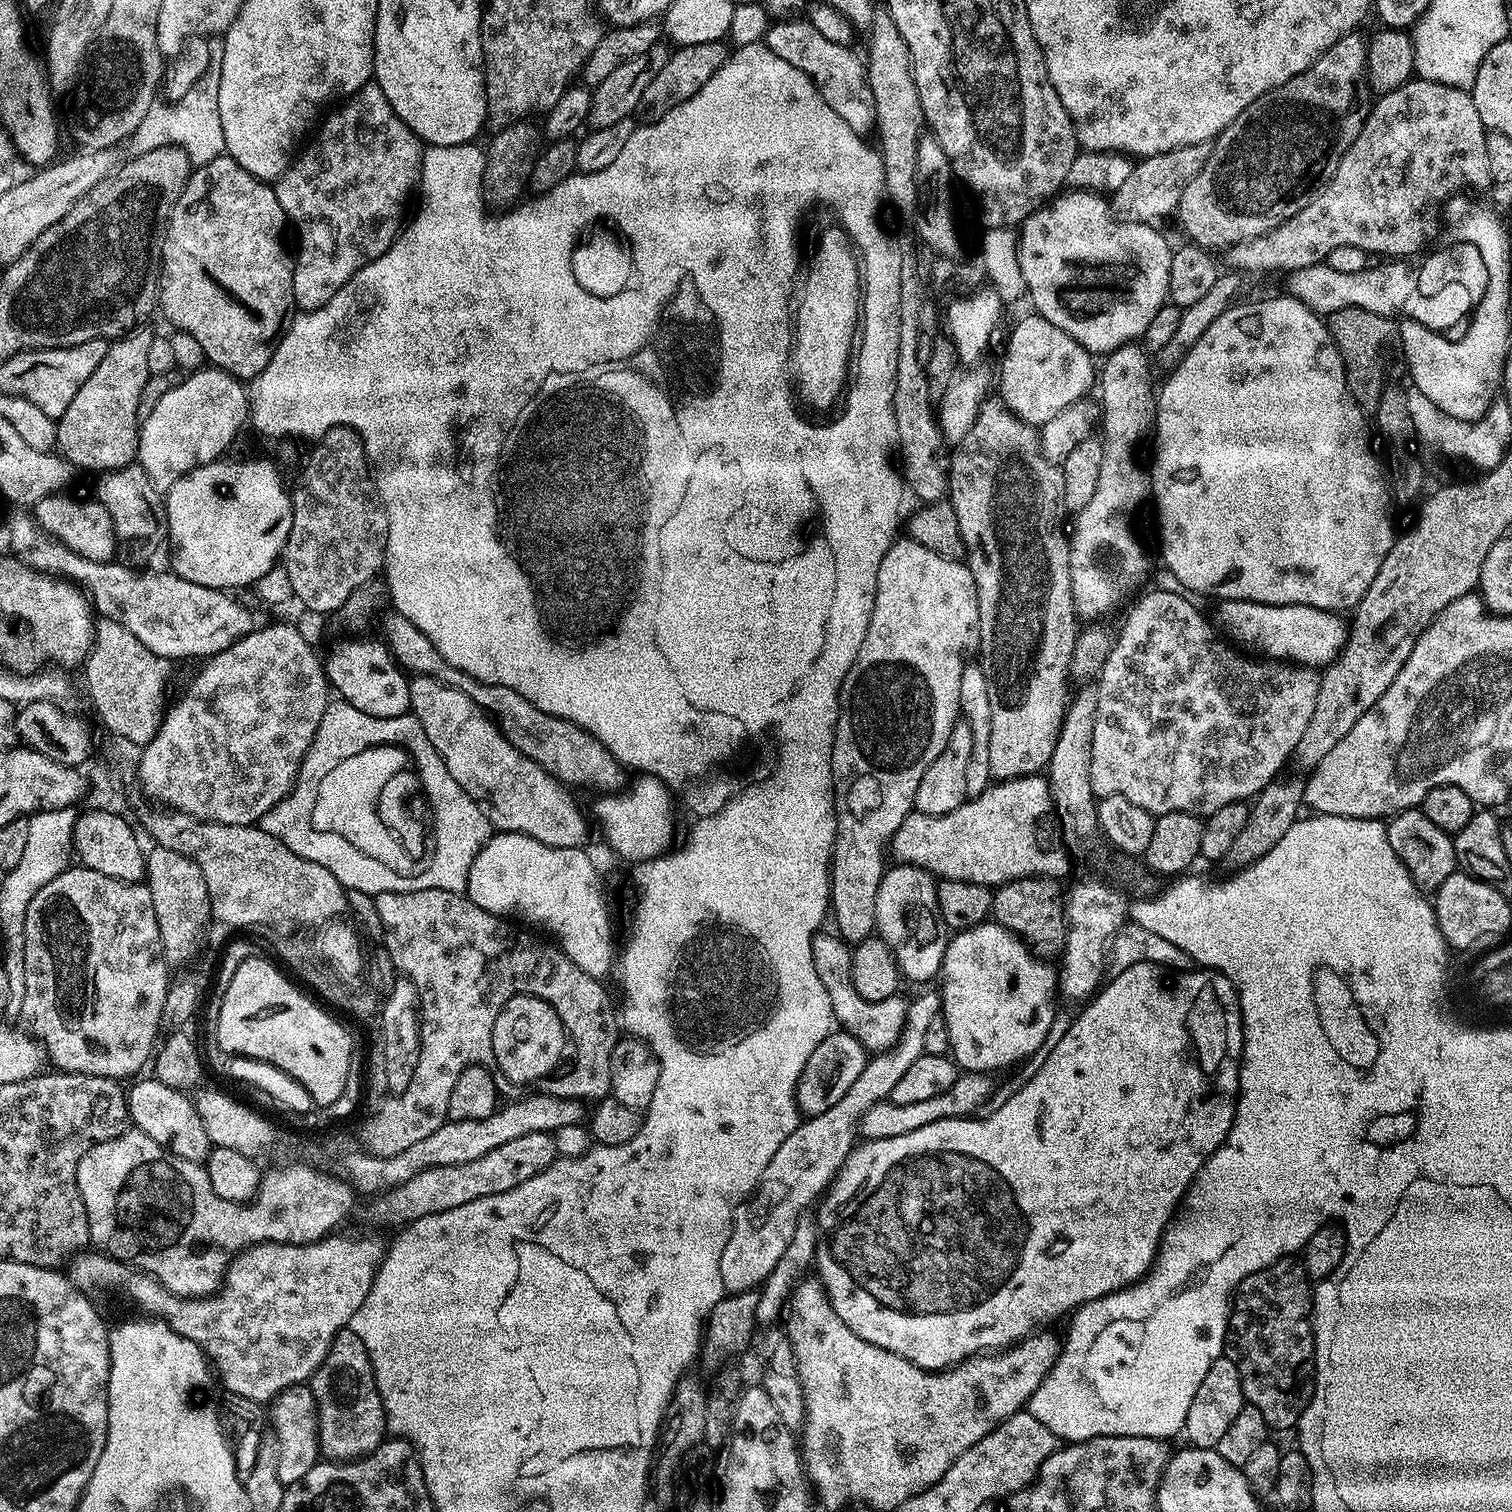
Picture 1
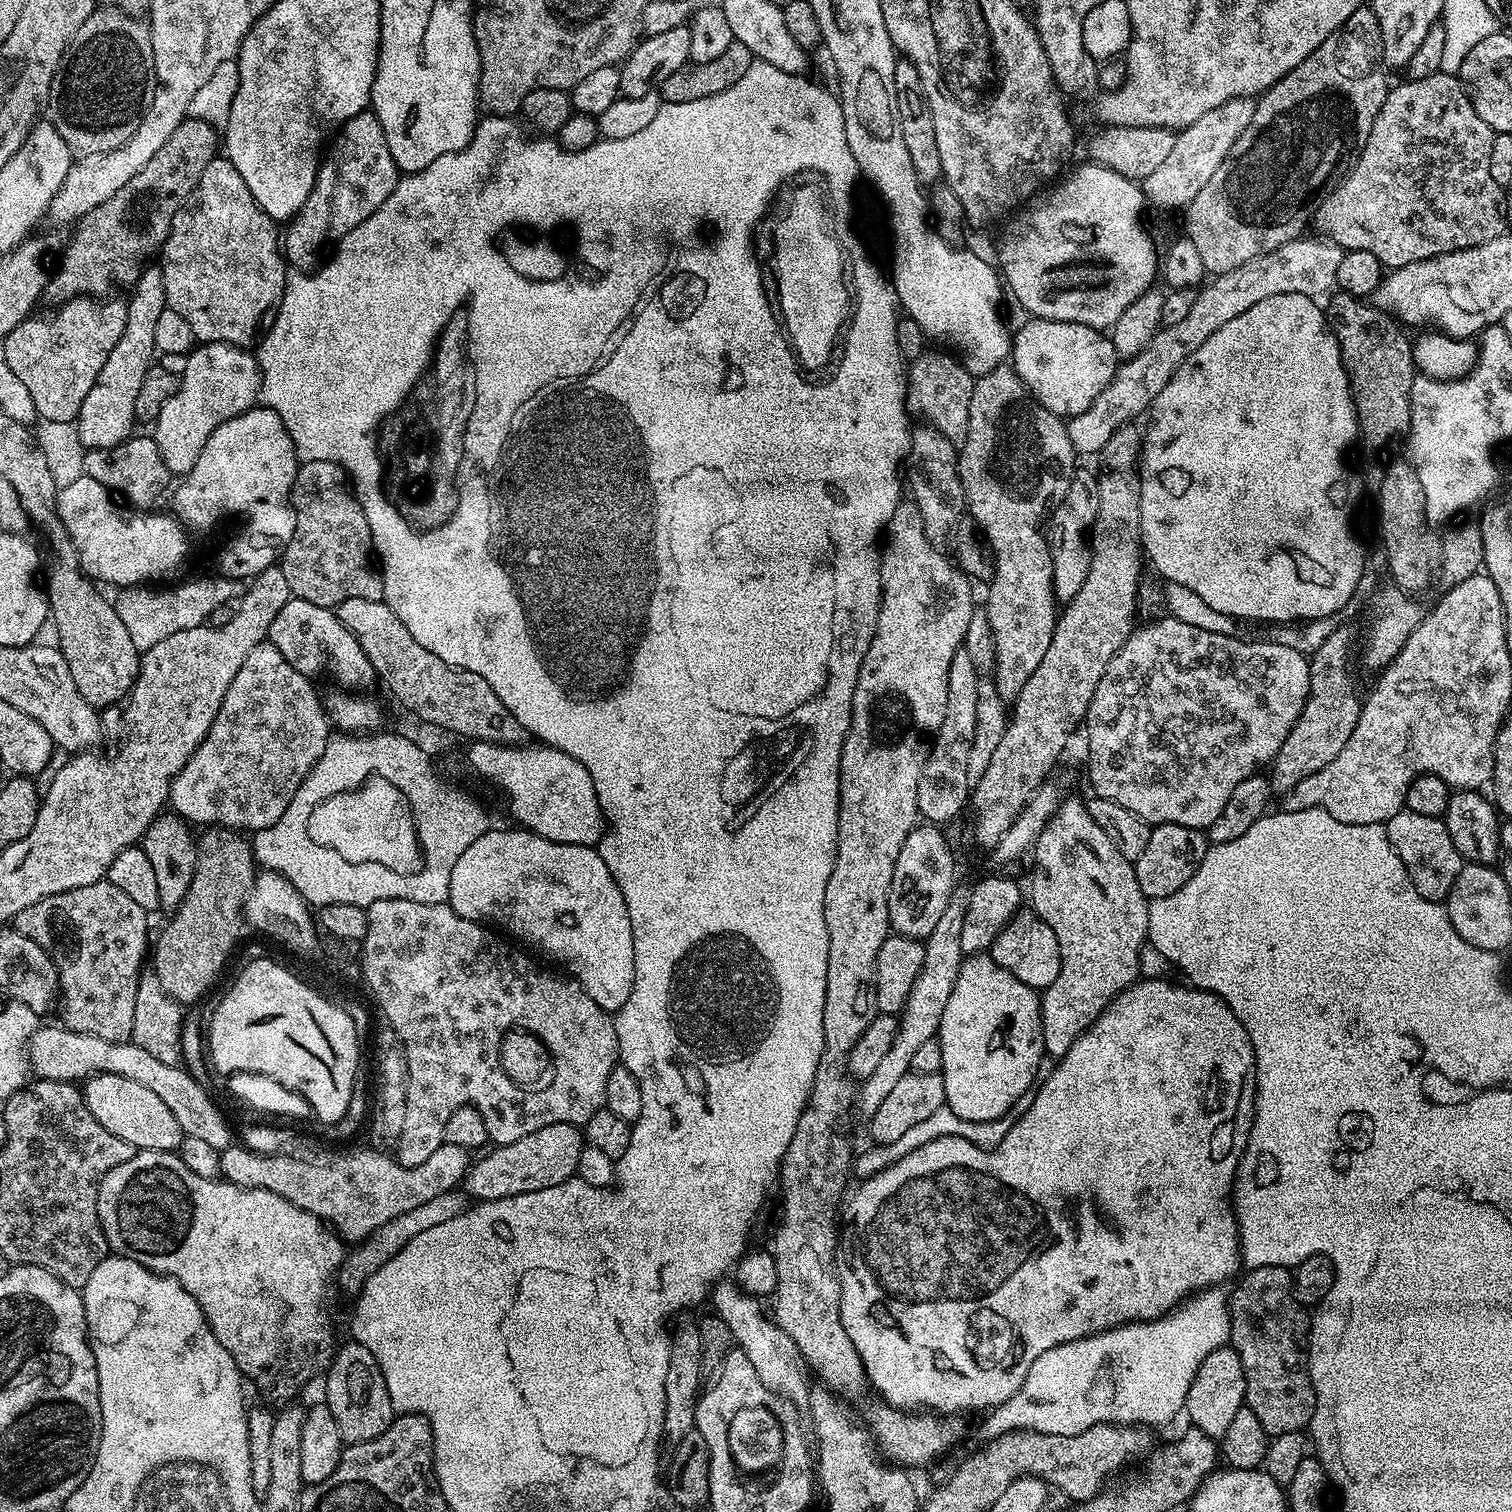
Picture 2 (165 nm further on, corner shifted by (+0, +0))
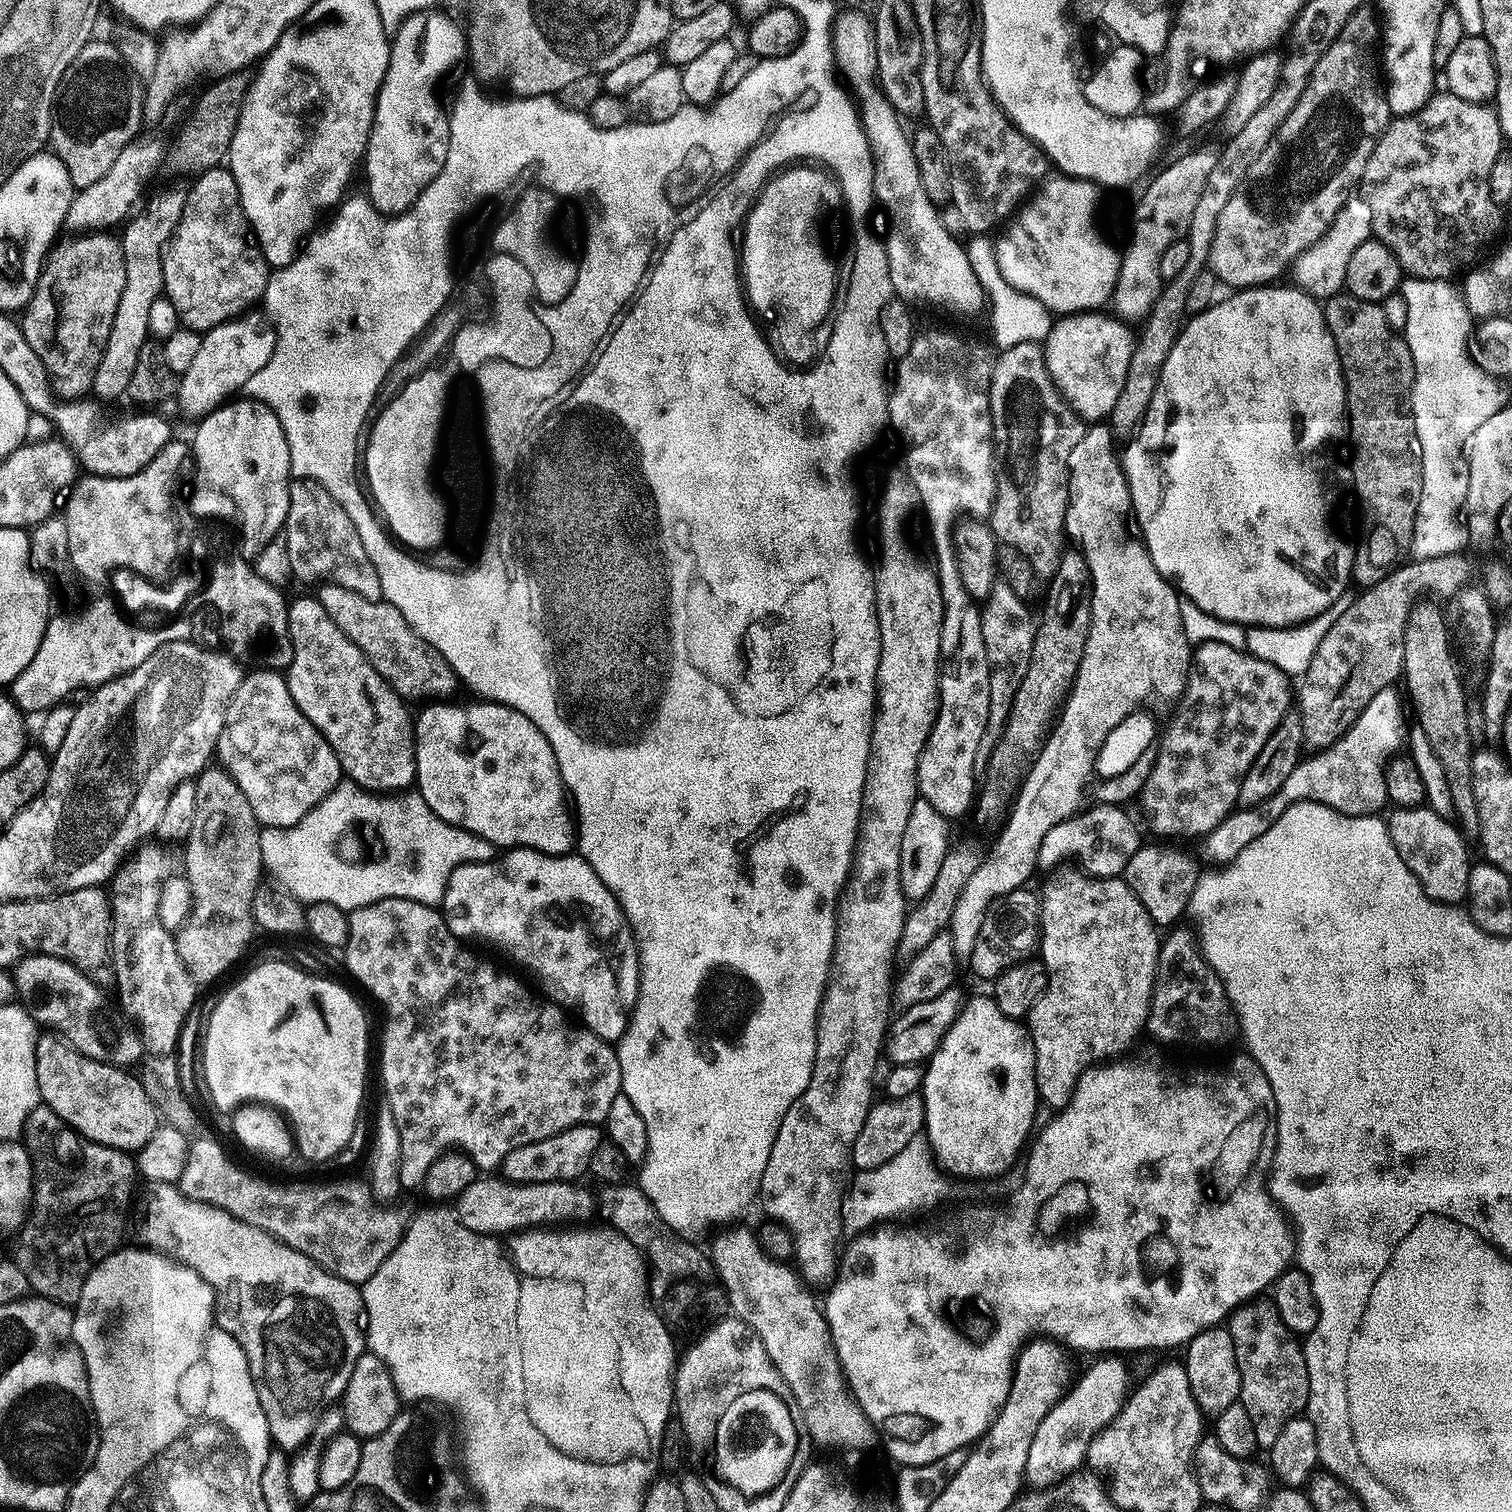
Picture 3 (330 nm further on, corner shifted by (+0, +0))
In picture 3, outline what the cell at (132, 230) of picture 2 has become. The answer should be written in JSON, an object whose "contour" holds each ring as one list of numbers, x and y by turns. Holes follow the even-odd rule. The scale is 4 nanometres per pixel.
{"contour":[[247,71,231,72,228,76,213,79,207,85,209,88,197,98,188,121,181,126,180,133,172,140,172,145,166,148,163,167,168,167,176,176,195,178,206,170,223,165,230,142,234,138,234,130,238,126,238,118,242,114,249,83,250,76]]}

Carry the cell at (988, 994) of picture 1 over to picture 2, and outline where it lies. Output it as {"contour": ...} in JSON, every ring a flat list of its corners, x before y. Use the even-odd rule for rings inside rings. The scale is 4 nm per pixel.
{"contour":[[991,955,967,957,958,970,954,994,950,994,946,1010,942,1010,938,1039,944,1063,942,1075,946,1107,958,1114,958,1118,970,1122,1000,1119,1011,1112,1014,1102,1018,1102,1018,1098,1022,1098,1022,1094,1029,1092,1037,1083,1036,1071,1040,1068,1040,1059,1046,1056,1037,989,1018,982,1010,970,1002,970,1002,966,995,964]]}

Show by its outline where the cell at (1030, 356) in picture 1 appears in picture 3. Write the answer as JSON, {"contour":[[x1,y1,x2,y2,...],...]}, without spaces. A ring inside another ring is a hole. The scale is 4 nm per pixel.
{"contour":[[1100,310,1064,314,1053,323,1050,334,1042,341,1044,361,1048,367,1048,377,1055,384,1064,401,1076,411,1085,422,1100,422,1111,417,1114,402,1122,394,1122,382,1126,382,1126,370,1130,366,1130,354,1134,343,1134,332,1129,325,1115,315,1103,316]]}

